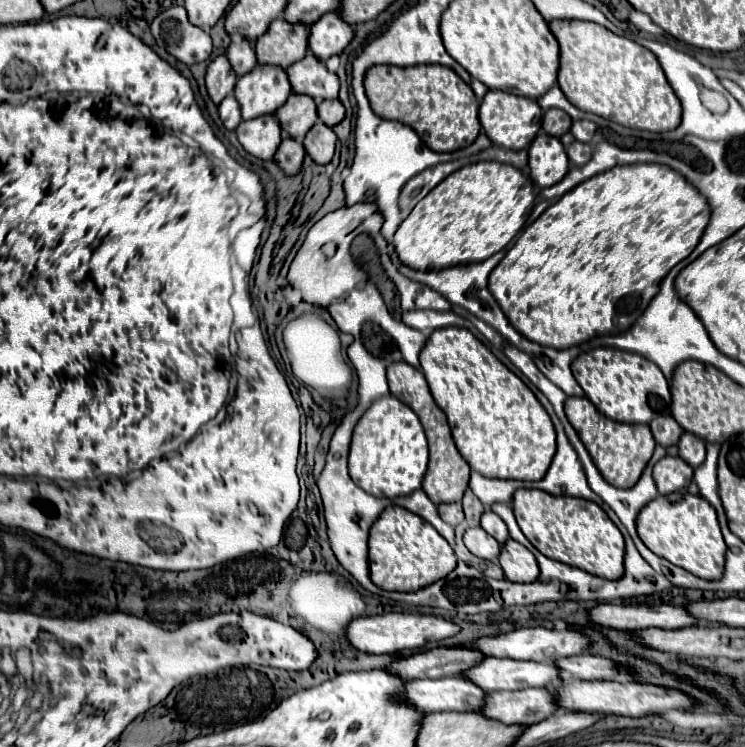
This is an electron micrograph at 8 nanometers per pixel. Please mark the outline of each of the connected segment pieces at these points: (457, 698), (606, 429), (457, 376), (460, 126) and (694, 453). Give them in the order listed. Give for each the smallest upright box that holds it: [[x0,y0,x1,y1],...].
[[404,677,486,713],[566,397,654,487],[420,329,556,481],[364,65,482,151],[678,433,706,469]]

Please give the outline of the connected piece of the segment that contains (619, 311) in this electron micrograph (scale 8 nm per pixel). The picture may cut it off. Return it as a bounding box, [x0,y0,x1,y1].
[488,163,710,349]

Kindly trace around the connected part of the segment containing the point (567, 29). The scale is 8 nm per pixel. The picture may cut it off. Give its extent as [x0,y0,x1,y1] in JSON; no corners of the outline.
[550,19,680,131]

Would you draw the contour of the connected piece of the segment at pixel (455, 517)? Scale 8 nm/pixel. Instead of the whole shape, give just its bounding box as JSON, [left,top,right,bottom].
[438,503,464,527]

